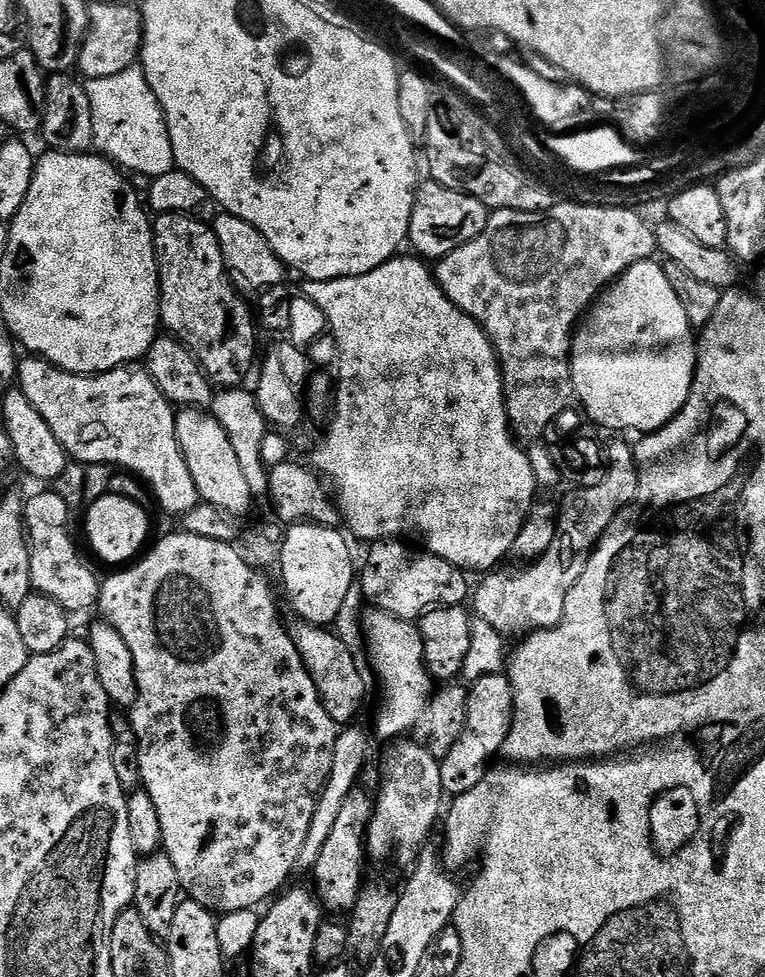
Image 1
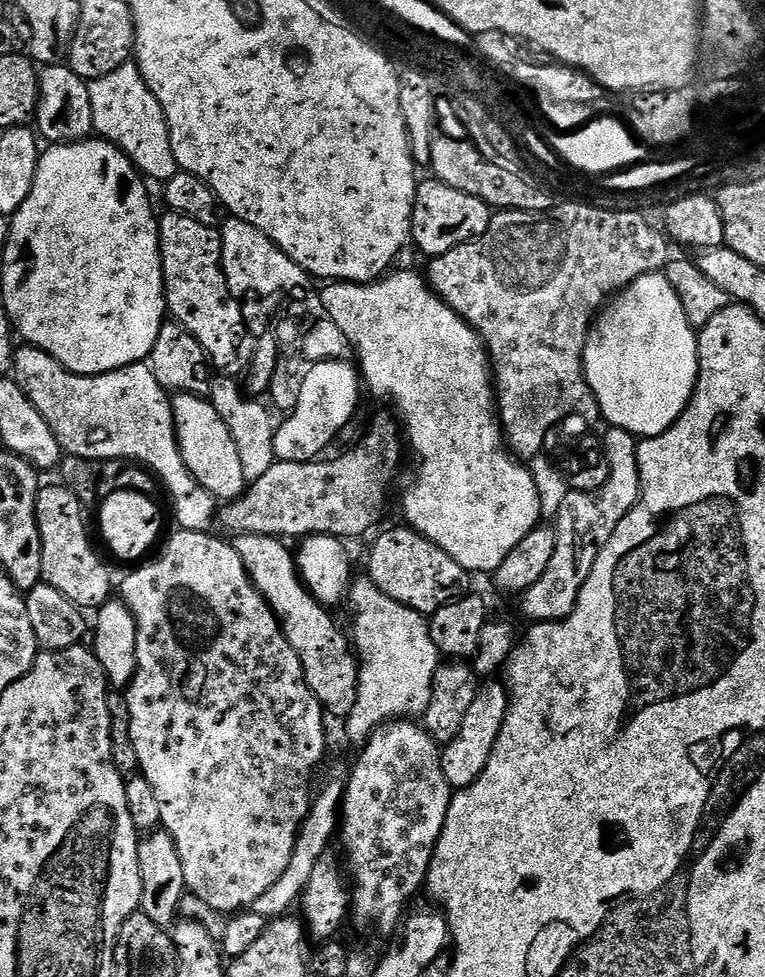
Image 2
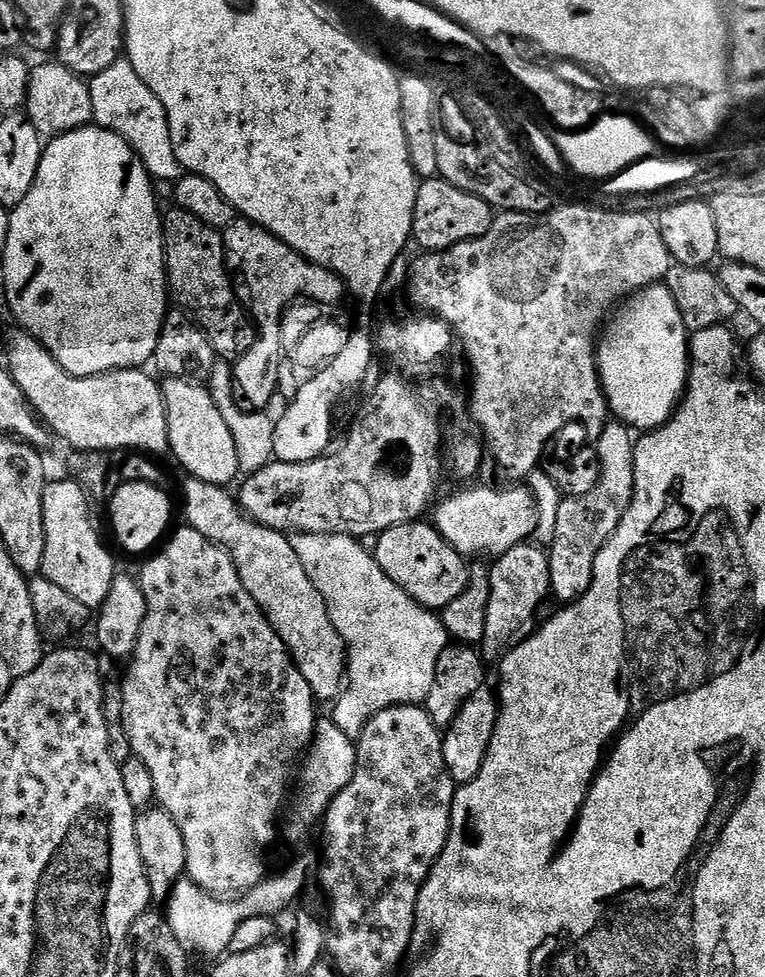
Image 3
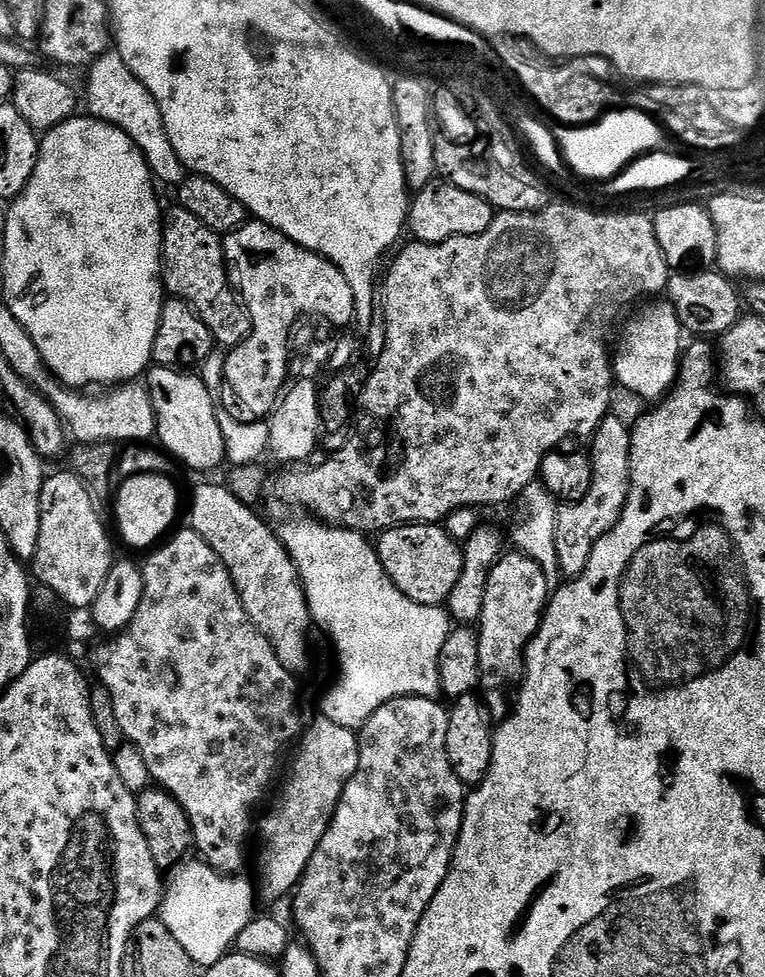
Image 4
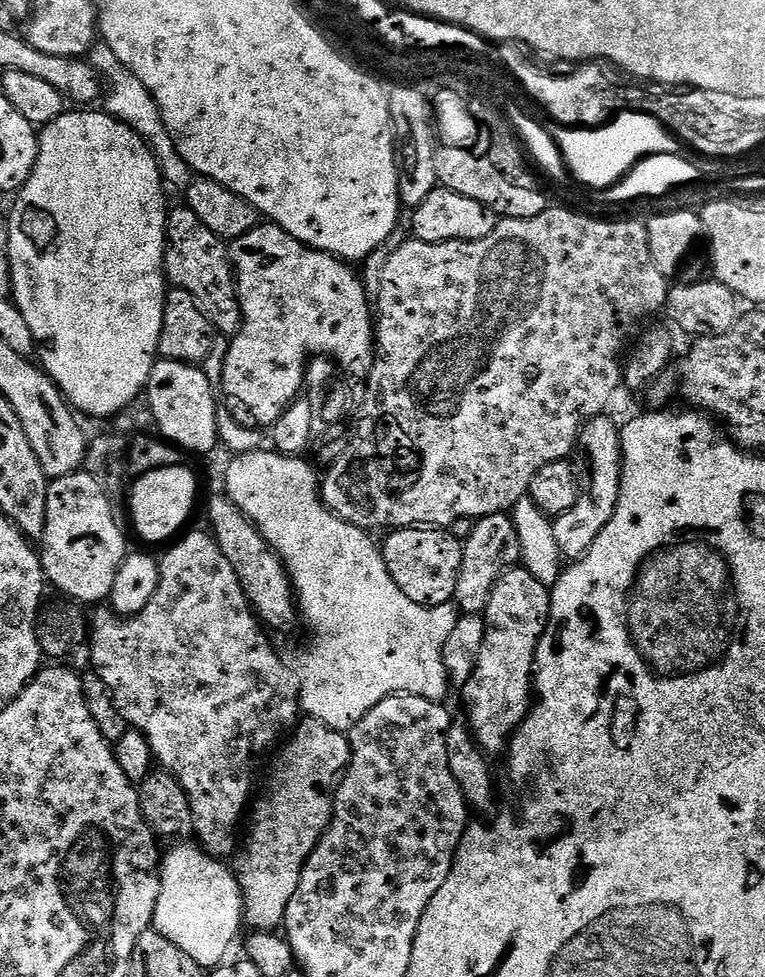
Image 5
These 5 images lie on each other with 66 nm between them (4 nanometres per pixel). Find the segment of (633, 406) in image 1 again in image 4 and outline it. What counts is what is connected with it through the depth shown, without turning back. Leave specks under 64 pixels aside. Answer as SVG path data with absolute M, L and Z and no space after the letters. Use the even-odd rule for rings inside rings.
M648 302L624 328L620 345L614 348L614 380L628 392L644 400L660 402L677 383L682 355L682 329L678 314L667 302ZM648 304L648 305L647 305Z

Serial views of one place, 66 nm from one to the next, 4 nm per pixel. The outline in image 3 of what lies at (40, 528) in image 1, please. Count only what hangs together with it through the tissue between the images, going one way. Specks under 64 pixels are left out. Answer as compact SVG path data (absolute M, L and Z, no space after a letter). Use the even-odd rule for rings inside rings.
M63 478L45 483L42 498L44 515L44 533L46 534L46 554L42 554L41 573L54 586L66 590L70 598L78 598L82 606L89 610L99 609L110 594L112 579L118 574L118 568L112 561L106 545L100 541L96 528L92 525L92 516L88 513L90 501L87 494L71 478Z

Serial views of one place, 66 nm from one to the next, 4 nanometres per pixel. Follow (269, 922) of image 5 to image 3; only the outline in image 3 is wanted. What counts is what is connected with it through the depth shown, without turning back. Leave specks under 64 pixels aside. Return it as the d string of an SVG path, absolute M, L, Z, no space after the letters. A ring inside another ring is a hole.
M322 716L316 721L315 734L309 744L306 757L298 770L298 792L291 797L287 809L288 821L283 821L282 836L288 840L304 840L312 827L319 825L323 817L328 815L328 807L334 798L350 784L357 768L357 750L353 737L339 730L331 717Z

